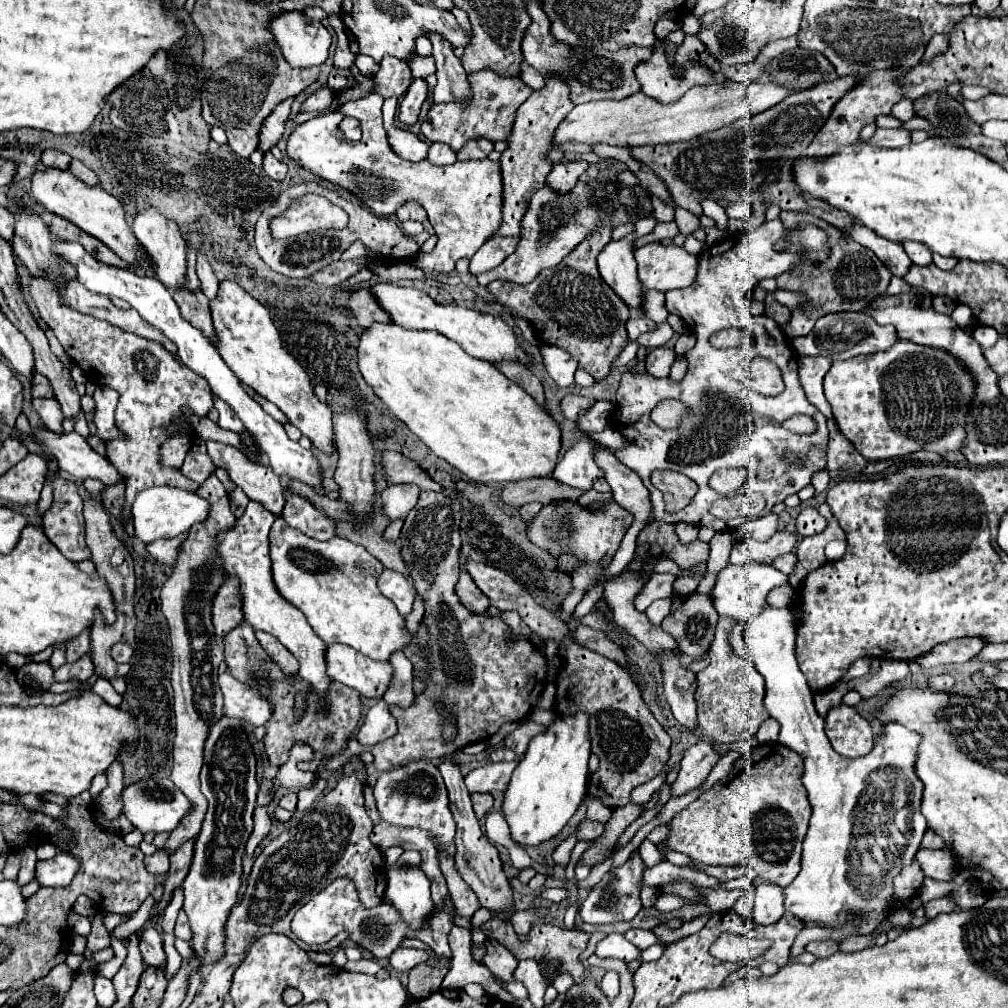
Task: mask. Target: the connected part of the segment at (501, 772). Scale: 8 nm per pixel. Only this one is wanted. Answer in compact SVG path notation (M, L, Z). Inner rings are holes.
M517 761L511 763L487 763L479 769L473 769L465 777L465 785L469 793L491 793L491 791L503 791L507 789L507 783L511 779L511 773L515 769Z

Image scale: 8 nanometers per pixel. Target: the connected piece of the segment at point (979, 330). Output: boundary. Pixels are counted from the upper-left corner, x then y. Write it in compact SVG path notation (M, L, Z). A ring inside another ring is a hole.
M977 325L975 331L973 331L973 337L981 345L981 349L993 347L993 343L997 343L997 339L999 339L997 331L991 329L991 327L987 327L987 325Z

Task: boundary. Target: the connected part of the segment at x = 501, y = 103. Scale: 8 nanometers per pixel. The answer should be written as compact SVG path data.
M493 71L467 73L471 99L469 101L451 101L451 103L435 103L427 117L421 123L421 131L429 141L447 143L453 151L461 149L465 141L473 137L489 137L489 141L507 141L517 117L517 109L531 95L531 87L525 85L519 77L501 77Z

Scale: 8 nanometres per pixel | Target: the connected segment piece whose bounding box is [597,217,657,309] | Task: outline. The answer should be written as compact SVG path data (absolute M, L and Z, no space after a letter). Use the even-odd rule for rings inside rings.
M653 217L639 221L633 233L625 235L619 241L611 241L605 245L605 249L601 249L597 257L601 277L631 309L639 309L643 299L643 287L637 279L637 263L633 259L633 245L639 237L651 233L655 225L657 223Z

